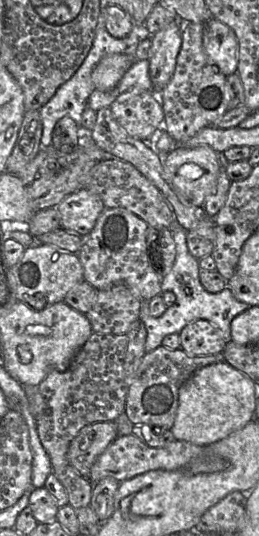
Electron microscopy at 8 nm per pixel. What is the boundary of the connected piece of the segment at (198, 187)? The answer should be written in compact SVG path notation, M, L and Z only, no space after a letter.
M209 146L176 147L163 157L163 170L165 180L179 195L203 206L217 183L218 153Z

